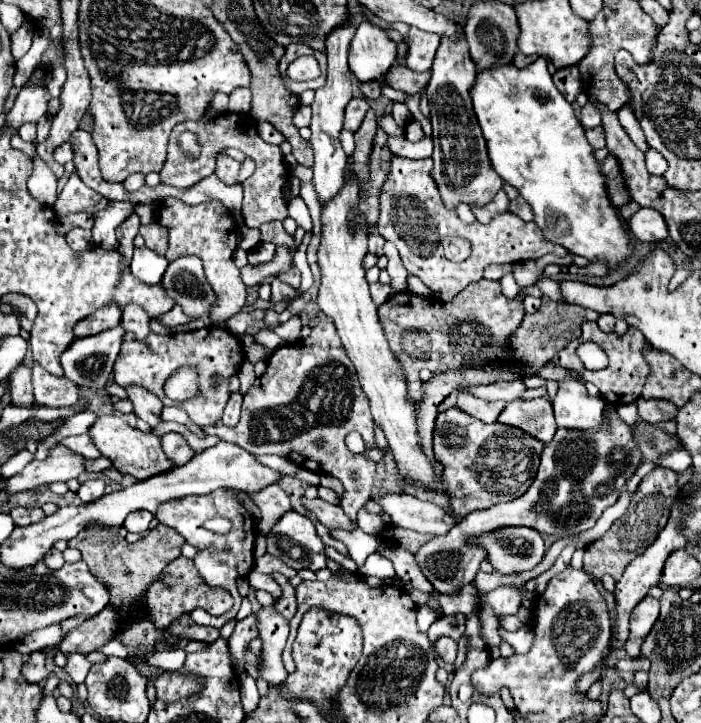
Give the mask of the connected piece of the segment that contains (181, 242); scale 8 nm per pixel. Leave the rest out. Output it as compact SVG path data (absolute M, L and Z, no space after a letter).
M167 198L163 202L163 208L159 212L159 222L163 226L169 228L169 250L165 254L165 258L169 262L181 258L181 256L199 256L203 260L205 266L205 276L209 280L209 284L213 286L215 292L215 306L209 308L209 318L211 322L225 322L231 316L235 316L237 312L241 312L241 308L245 306L245 294L247 288L241 282L239 276L239 268L233 264L233 252L237 248L237 234L235 234L235 220L233 216L227 212L227 208L223 208L223 204L199 204L199 206L187 206L181 200L175 198Z

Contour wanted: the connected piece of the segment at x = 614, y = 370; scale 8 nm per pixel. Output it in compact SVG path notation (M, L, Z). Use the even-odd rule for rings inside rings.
M587 322L587 324L583 324L583 334L581 334L577 340L573 340L571 344L567 344L567 348L559 350L559 352L555 354L555 358L553 358L553 362L555 362L557 366L569 368L569 370L577 370L577 372L585 378L585 382L591 382L591 384L595 384L595 386L601 390L601 396L603 396L603 400L605 400L607 404L613 404L613 406L617 408L617 406L623 406L623 404L631 404L631 402L635 402L635 400L641 396L643 384L645 384L645 380L647 380L647 372L649 372L647 362L645 362L645 358L643 358L643 346L645 346L645 344L647 344L647 340L643 340L643 334L641 334L639 330L629 328L623 338L617 338L613 332L611 332L611 334L601 332L595 322ZM581 342L595 342L595 344L599 344L599 346L607 352L607 356L609 356L609 366L607 366L605 370L599 370L599 372L585 370L583 362L581 362L579 356L575 354L577 346L579 346Z

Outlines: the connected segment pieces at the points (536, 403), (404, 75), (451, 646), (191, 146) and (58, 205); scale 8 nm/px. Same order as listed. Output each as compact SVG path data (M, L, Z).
M547 396L507 404L505 410L499 414L497 422L519 428L543 444L551 442L557 430L555 418L551 416L551 402Z
M395 66L387 72L385 76L389 80L389 86L393 86L395 90L401 90L409 96L417 94L417 92L423 92L429 84L429 78L431 78L431 70L427 72L413 72L409 70L407 66Z
M443 636L443 638L437 640L435 648L437 648L437 652L439 652L439 656L441 656L441 660L445 664L453 664L455 662L455 656L457 656L457 642L455 640Z
M184 132L181 134L180 143L182 150L187 156L198 157L201 151L200 144L196 141L195 135L191 132Z
M73 172L71 178L67 180L67 186L63 188L63 192L59 194L59 198L55 202L55 212L57 212L57 216L67 216L71 212L95 214L95 212L103 210L107 204L109 204L109 200L105 200L95 190L85 186L81 182L79 174Z

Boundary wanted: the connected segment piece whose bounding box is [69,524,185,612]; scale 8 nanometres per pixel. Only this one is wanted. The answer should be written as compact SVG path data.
M99 524L87 526L73 540L69 540L69 546L77 548L81 552L91 574L99 582L107 584L107 588L111 592L111 604L119 610L123 608L123 612L127 612L127 608L143 596L143 592L149 588L149 584L153 584L159 578L159 572L171 560L181 556L183 544L185 544L183 536L179 536L173 528L163 526L163 524L159 524L143 540L133 542L133 544L127 542L123 536L119 536L117 528L103 528Z

